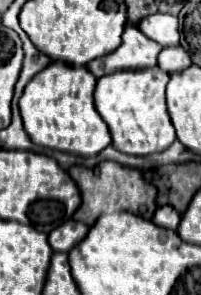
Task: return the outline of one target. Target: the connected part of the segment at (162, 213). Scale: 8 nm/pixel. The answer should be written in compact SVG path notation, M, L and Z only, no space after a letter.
M158 207L158 209L154 211L152 221L154 221L156 225L164 227L164 229L176 231L176 227L178 227L178 223L180 223L180 213L178 213L176 209L172 209L172 207Z

